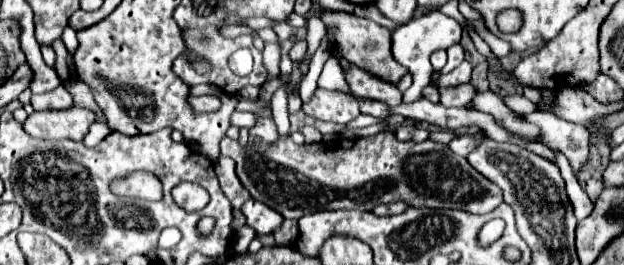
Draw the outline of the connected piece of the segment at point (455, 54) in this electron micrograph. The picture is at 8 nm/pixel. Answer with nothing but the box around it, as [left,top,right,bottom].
[440,44,464,74]

